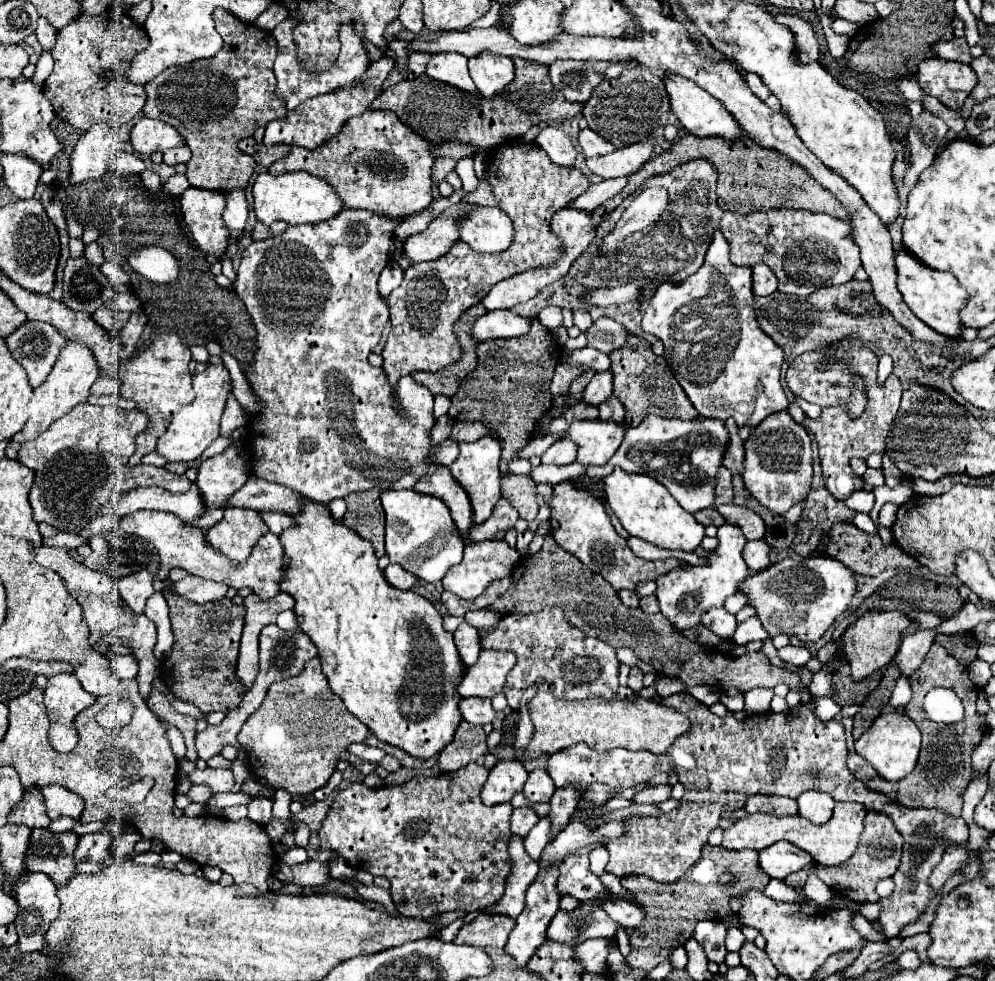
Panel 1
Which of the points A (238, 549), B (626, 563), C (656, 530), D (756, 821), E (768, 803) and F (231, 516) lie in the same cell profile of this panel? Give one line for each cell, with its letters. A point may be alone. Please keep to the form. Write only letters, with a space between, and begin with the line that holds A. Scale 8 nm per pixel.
A F
B
C
D
E

